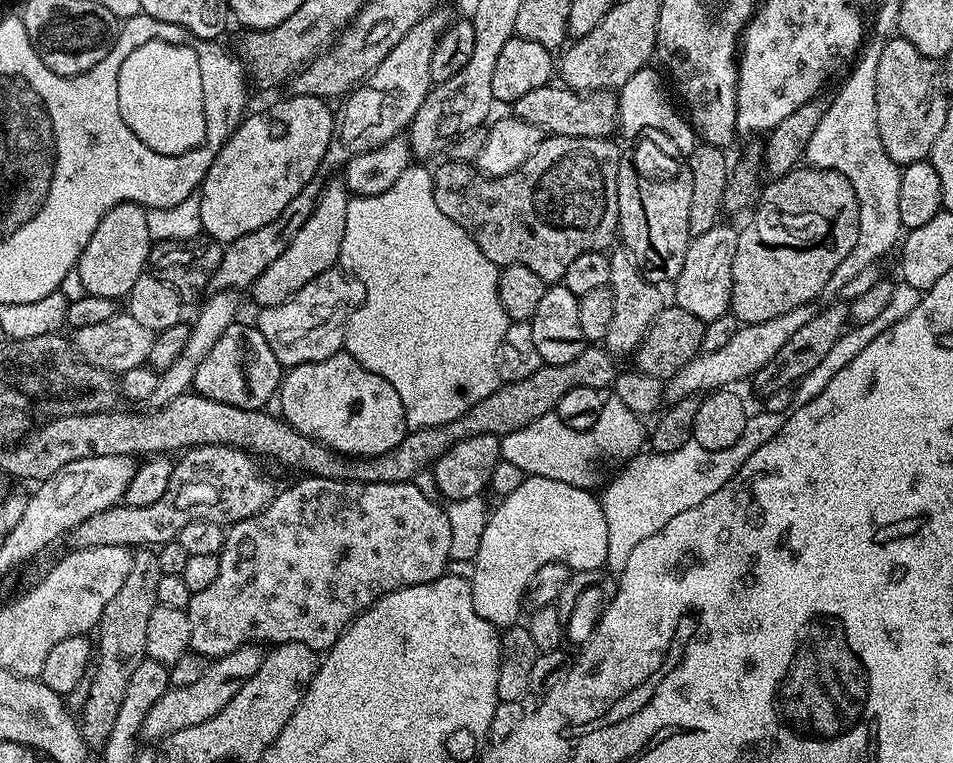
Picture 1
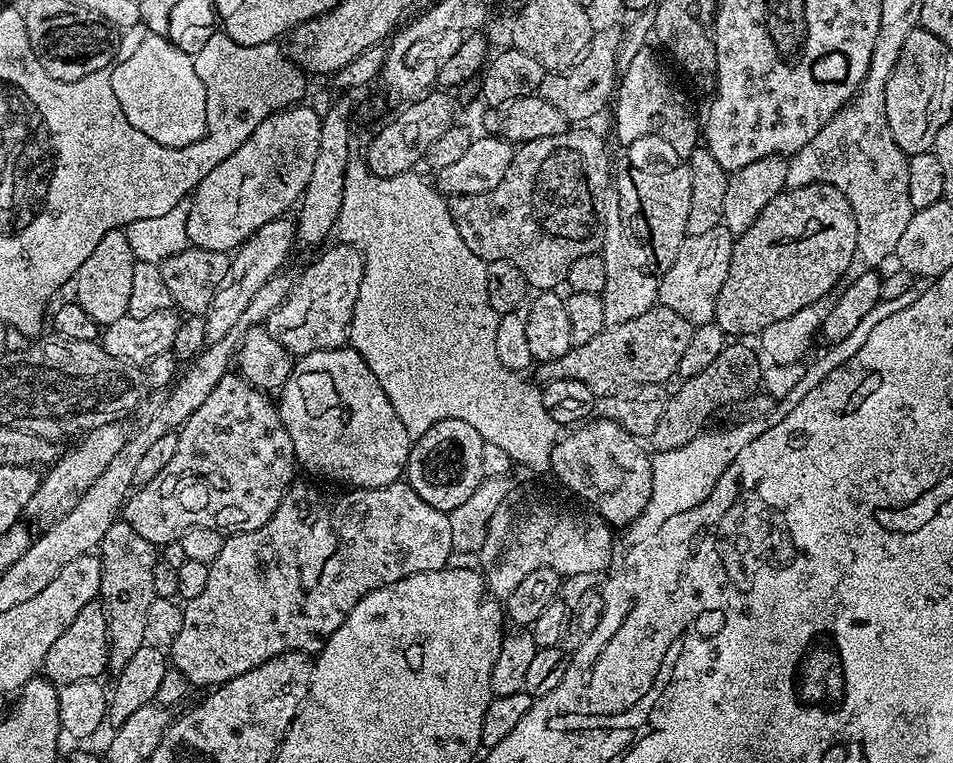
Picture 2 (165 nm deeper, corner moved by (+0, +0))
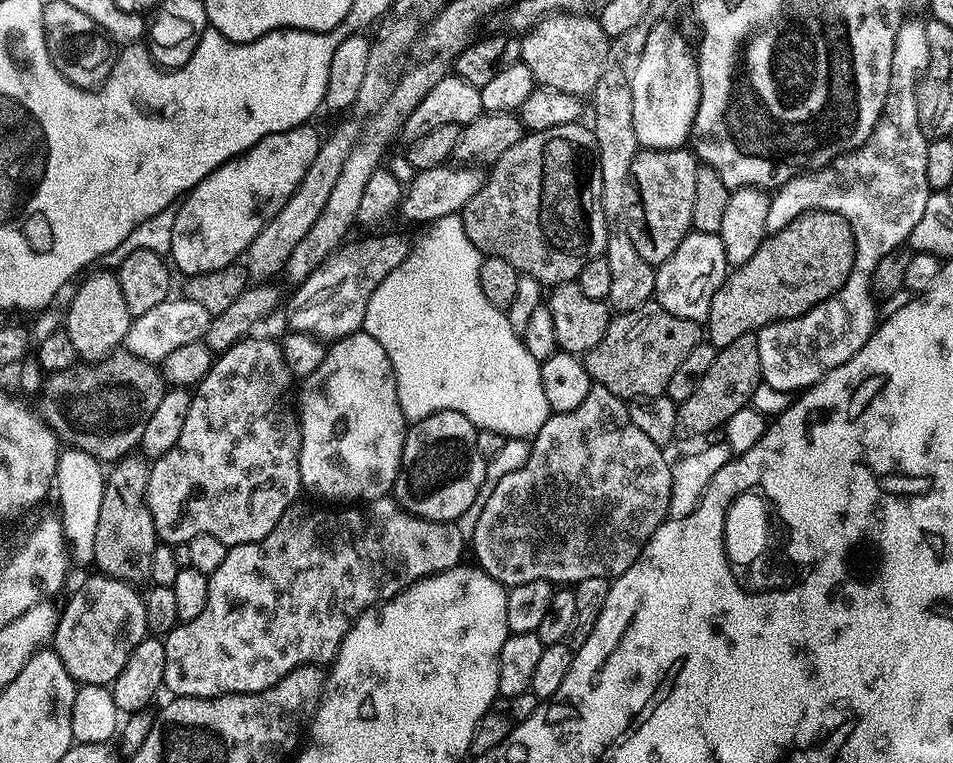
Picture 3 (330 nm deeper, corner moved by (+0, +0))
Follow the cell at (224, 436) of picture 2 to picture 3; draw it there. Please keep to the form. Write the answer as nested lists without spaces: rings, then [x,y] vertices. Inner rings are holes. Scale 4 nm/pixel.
[[[245,338],[238,341],[234,346],[230,346],[226,351],[219,353],[212,361],[212,369],[206,374],[206,378],[201,384],[196,385],[194,395],[188,413],[186,423],[182,425],[182,435],[178,442],[166,454],[162,454],[149,467],[148,470],[148,489],[144,501],[148,504],[150,518],[154,518],[154,530],[157,537],[166,544],[187,544],[194,534],[214,534],[214,538],[219,538],[221,542],[228,545],[249,544],[258,542],[274,530],[278,518],[291,504],[297,503],[299,492],[302,492],[300,483],[300,418],[297,405],[294,403],[294,377],[286,366],[284,355],[279,343],[272,340],[252,340]]]

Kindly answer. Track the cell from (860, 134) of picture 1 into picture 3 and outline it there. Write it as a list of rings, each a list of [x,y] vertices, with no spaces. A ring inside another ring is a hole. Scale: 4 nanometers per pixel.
[[[905,19],[903,26],[898,30],[898,38],[894,38],[890,90],[886,94],[886,106],[870,138],[866,138],[866,142],[862,142],[862,146],[858,146],[854,151],[830,161],[825,168],[818,168],[814,172],[804,172],[801,176],[790,178],[790,182],[780,185],[771,193],[770,211],[766,213],[766,226],[769,233],[782,230],[804,212],[830,210],[842,214],[851,222],[856,243],[856,261],[850,270],[850,278],[846,278],[842,290],[838,290],[830,298],[826,298],[821,304],[814,306],[798,318],[767,324],[755,333],[761,359],[762,380],[778,391],[796,394],[805,388],[811,388],[830,370],[842,366],[850,357],[858,354],[858,350],[862,350],[862,346],[871,338],[878,323],[878,304],[872,291],[872,281],[878,262],[882,262],[882,258],[890,254],[890,250],[901,247],[907,241],[910,230],[914,230],[918,218],[922,218],[922,210],[926,210],[926,202],[930,195],[926,182],[926,150],[929,140],[922,134],[922,126],[918,126],[916,84],[930,62],[930,46],[926,39],[925,21],[912,19]]]

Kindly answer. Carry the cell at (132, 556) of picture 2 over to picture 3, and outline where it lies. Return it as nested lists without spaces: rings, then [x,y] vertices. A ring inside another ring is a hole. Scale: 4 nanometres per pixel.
[[[129,454],[122,460],[115,461],[116,468],[107,473],[102,494],[102,508],[99,511],[98,530],[95,535],[94,560],[95,567],[103,575],[113,576],[115,580],[121,580],[133,586],[147,585],[150,581],[150,558],[154,558],[154,550],[158,543],[158,537],[154,530],[154,518],[150,518],[150,510],[144,499],[148,489],[148,470],[150,464],[143,455]]]

